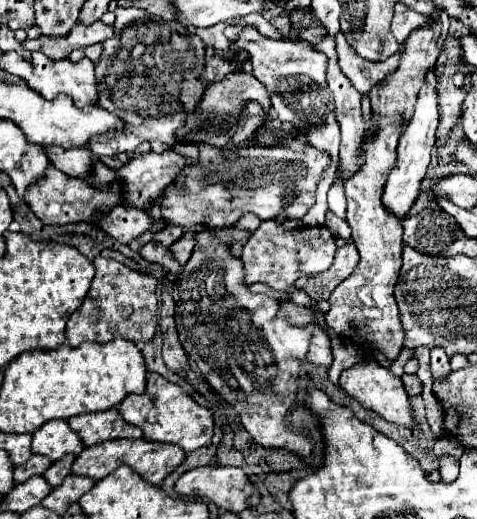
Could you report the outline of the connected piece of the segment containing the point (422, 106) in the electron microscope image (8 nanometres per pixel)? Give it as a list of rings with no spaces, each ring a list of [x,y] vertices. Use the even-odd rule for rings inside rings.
[[[429,72],[425,78],[425,84],[419,92],[417,104],[415,104],[415,114],[409,122],[409,126],[403,130],[399,138],[399,148],[397,148],[397,164],[393,172],[389,174],[385,192],[383,192],[383,206],[395,214],[397,218],[405,220],[413,208],[413,204],[419,200],[421,194],[421,182],[425,180],[427,166],[431,162],[431,150],[435,144],[435,130],[439,126],[439,112],[437,112],[437,76],[435,72]]]

